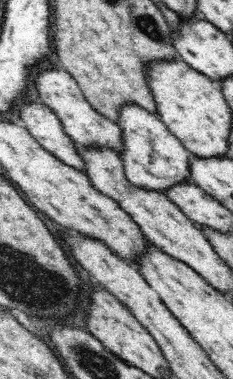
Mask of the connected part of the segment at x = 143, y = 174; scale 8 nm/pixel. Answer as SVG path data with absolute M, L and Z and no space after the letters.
M126 103L119 108L116 123L122 131L123 140L122 156L119 158L124 164L126 178L133 186L167 195L172 186L192 182L190 151L169 131L156 113L134 103Z

